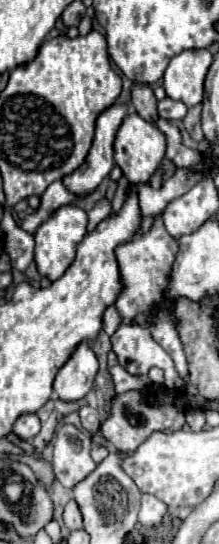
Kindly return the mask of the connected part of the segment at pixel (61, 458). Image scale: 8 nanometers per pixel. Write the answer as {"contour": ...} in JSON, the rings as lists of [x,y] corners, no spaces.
{"contour":[[[62,425],[58,429],[58,437],[54,443],[54,457],[52,467],[56,479],[72,489],[76,483],[86,479],[94,469],[96,463],[90,457],[92,447],[92,435],[82,433],[74,425]]]}

